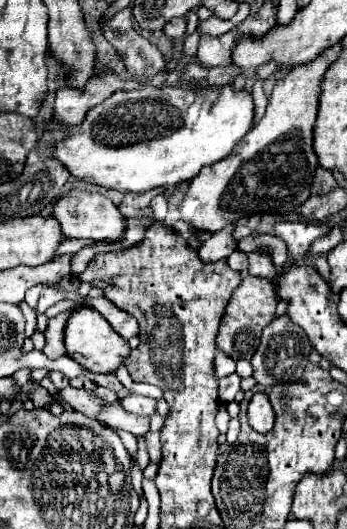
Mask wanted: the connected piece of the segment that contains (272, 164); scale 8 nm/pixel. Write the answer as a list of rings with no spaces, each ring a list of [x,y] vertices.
[[[321,53],[315,61],[293,67],[269,97],[267,111],[261,121],[237,143],[233,153],[213,165],[201,169],[179,205],[181,219],[197,231],[217,233],[223,227],[255,215],[295,211],[309,199],[311,181],[317,169],[317,155],[313,151],[313,127],[319,111],[321,81],[331,61]]]

